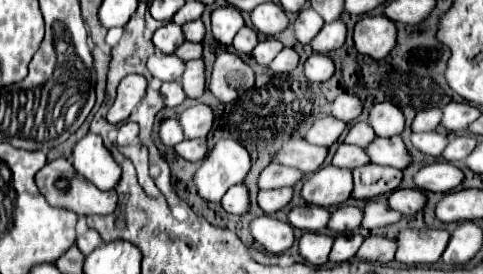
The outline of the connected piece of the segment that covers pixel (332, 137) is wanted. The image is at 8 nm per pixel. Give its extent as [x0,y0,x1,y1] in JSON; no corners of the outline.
[306,117,346,147]

